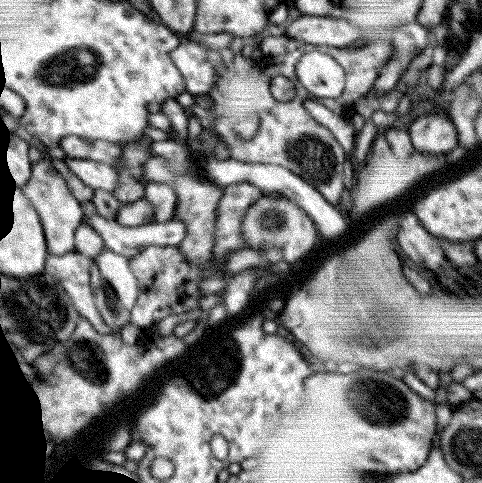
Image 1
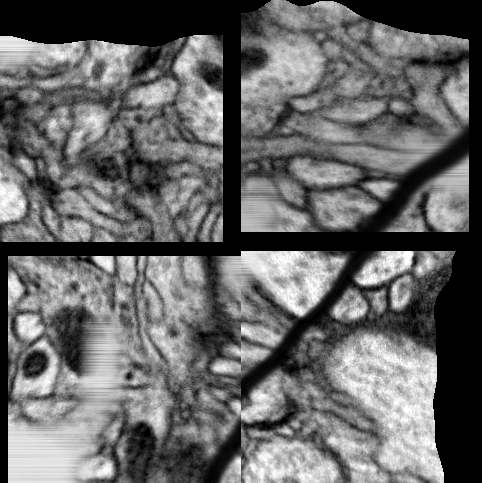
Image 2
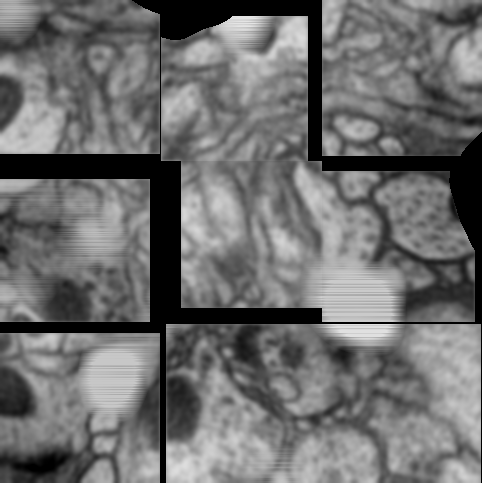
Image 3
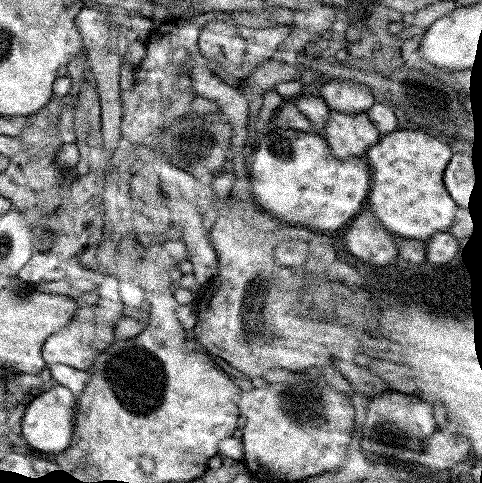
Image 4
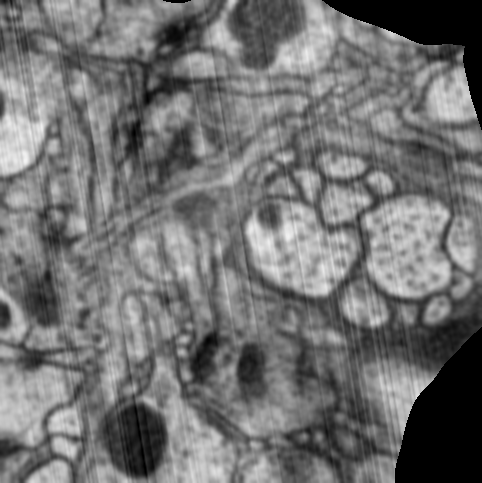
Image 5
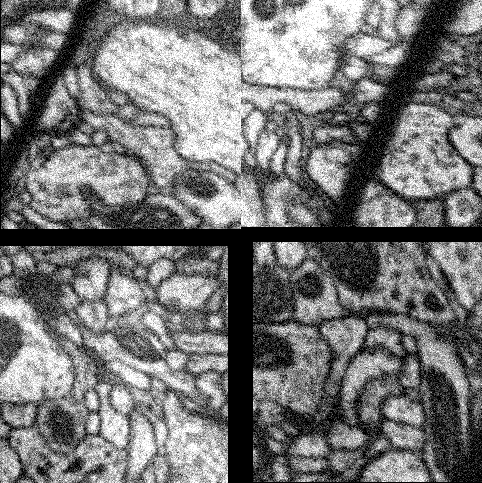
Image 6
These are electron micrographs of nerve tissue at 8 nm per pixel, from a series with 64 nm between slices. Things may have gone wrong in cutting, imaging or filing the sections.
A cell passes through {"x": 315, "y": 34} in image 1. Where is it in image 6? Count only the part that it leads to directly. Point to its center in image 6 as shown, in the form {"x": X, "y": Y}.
{"x": 180, "y": 294}

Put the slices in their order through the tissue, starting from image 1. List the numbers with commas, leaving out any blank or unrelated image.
1, 4, 5, 3, 2, 6

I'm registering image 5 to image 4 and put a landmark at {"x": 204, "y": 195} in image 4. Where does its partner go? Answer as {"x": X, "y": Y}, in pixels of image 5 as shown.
{"x": 205, "y": 259}

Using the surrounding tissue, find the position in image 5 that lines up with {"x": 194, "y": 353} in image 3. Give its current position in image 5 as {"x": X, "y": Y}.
{"x": 152, "y": 382}

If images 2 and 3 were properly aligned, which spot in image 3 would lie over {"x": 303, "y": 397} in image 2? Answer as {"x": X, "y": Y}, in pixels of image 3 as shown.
{"x": 349, "y": 383}

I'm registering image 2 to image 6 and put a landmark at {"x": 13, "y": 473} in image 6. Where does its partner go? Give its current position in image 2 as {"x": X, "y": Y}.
{"x": 14, "y": 292}

